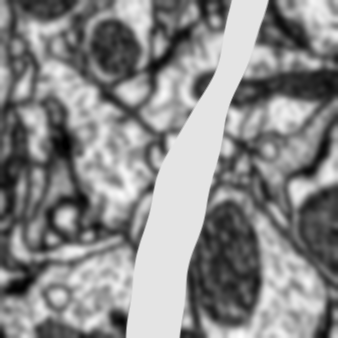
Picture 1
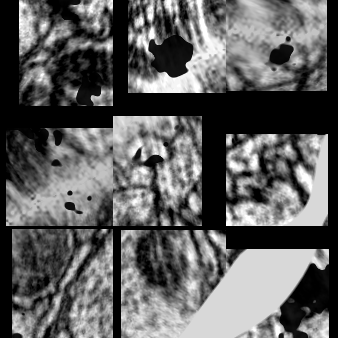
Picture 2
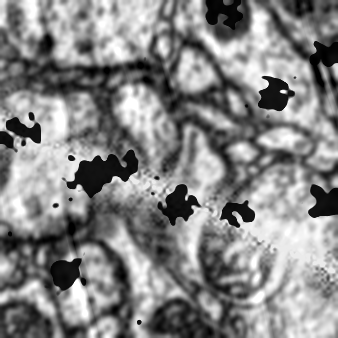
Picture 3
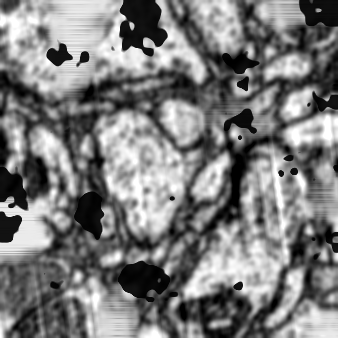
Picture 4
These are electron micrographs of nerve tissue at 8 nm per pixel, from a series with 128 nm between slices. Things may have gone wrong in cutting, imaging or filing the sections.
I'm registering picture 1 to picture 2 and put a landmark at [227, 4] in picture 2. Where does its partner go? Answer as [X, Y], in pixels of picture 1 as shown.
[91, 36]

